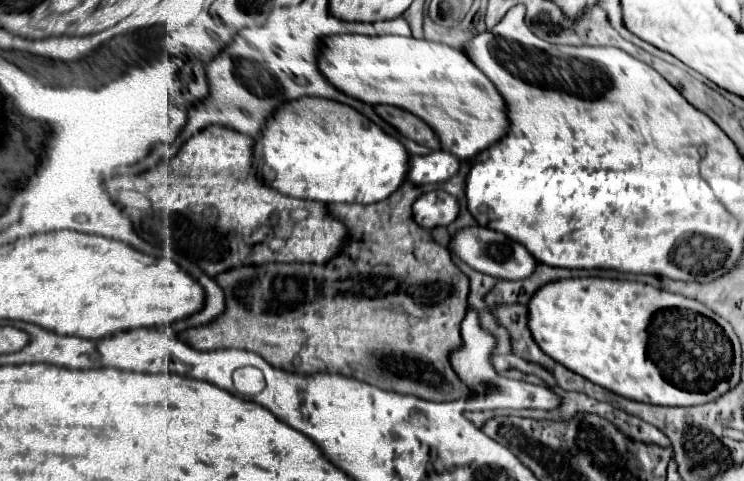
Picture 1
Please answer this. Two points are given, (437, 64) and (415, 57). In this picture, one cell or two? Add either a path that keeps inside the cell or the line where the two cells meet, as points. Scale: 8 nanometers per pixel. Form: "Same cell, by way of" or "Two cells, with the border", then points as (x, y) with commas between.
Same cell, by way of (426, 58)

